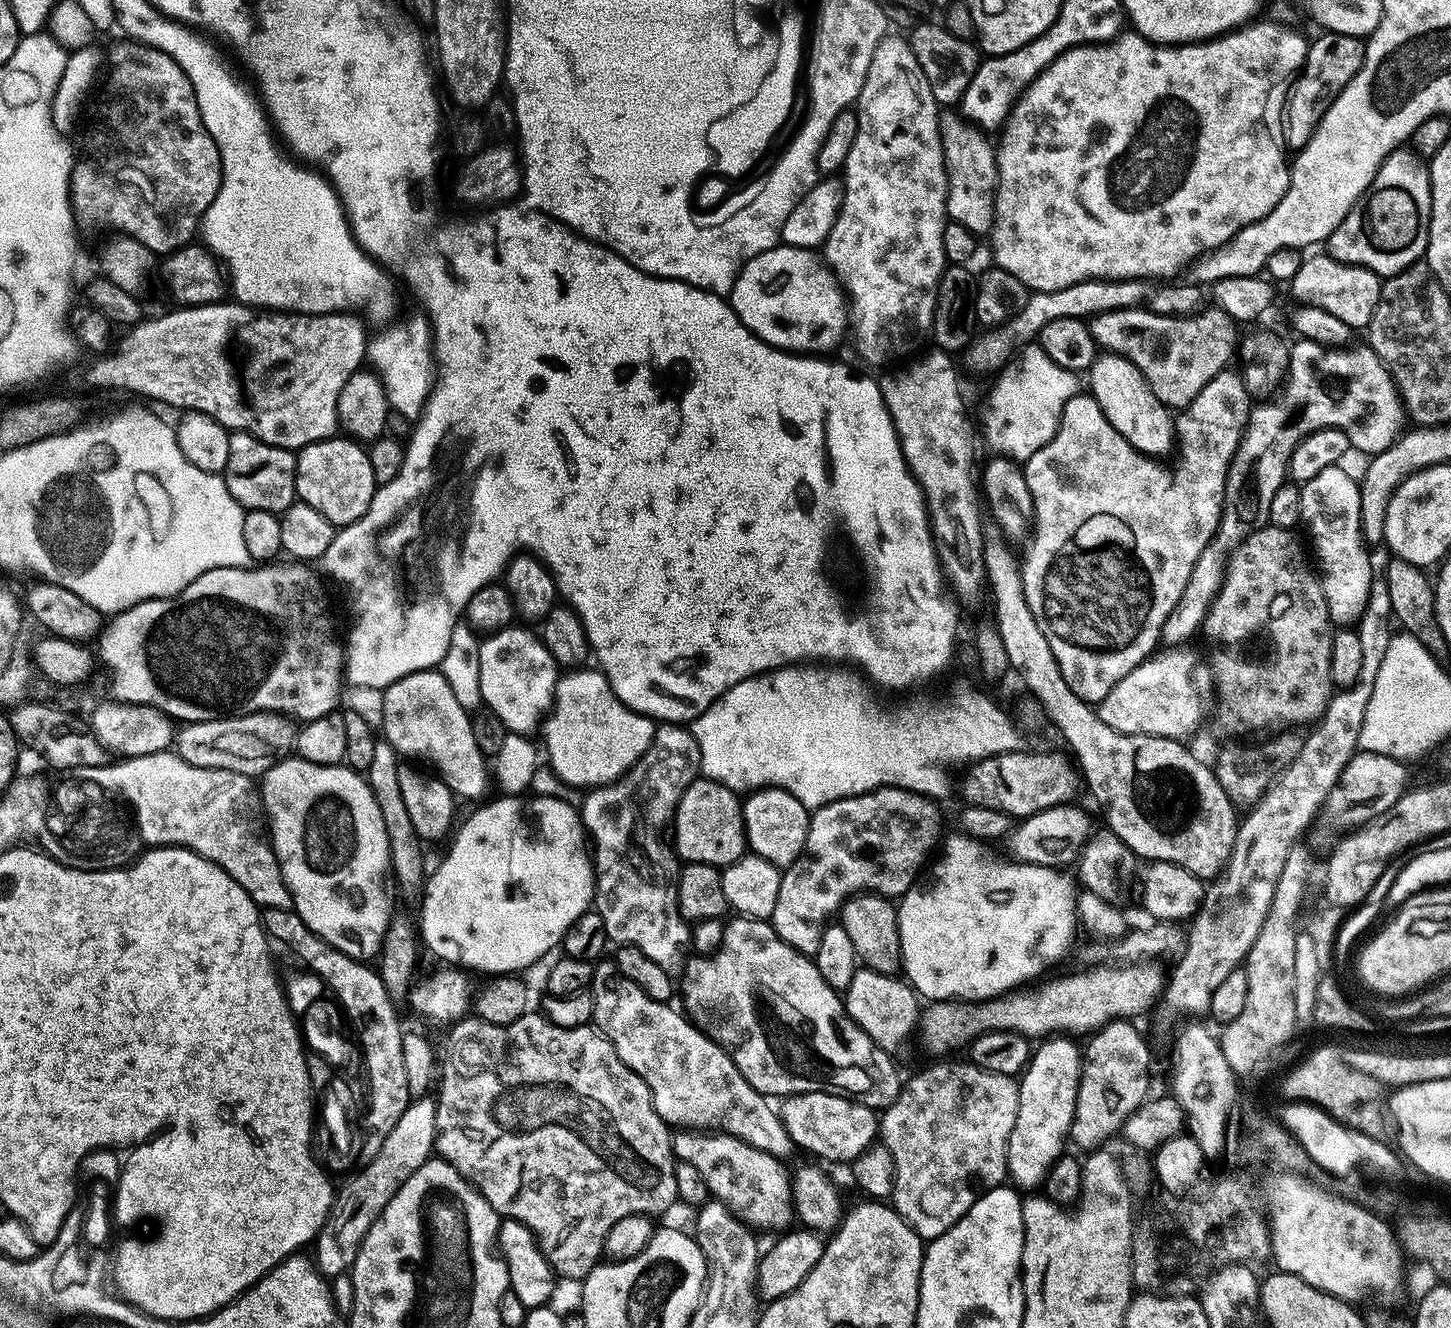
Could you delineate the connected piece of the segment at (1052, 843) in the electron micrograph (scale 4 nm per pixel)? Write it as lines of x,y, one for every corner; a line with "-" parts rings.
1071,803
1059,804
1033,816
1023,817
1006,837
1008,852
1012,855
1009,857
1021,864
1047,868
1063,869
1064,864
1071,865
1079,857
1081,845
1088,840
1094,828
1091,818
1086,813
1072,807

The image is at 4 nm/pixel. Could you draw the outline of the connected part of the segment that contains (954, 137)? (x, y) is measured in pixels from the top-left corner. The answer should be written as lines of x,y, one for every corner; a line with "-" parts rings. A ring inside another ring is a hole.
956,110
940,113
940,137
944,151
944,165
948,175
949,221
966,226
977,234
991,233
996,222
996,190
1000,171
996,168
996,148
985,133
968,123

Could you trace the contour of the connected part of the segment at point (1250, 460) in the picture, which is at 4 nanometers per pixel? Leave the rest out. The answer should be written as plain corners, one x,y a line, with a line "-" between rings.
1302,339
1295,343
1291,345
1288,374
1282,387
1248,413
1248,424
1226,474
1220,525
1206,550
1198,554
1194,574
1190,574
1190,582
1186,582
1186,590
1182,590
1182,598
1178,598
1178,606
1174,606
1164,623
1162,640
1165,645
1187,645
1188,639
1205,627
1208,611
1224,585
1230,557
1251,532
1268,524
1270,501
1285,483
1292,451
1302,441
1323,428
1337,428
1346,434
1355,451
1357,448
1371,458
1391,446
1405,427
1406,413
1396,383
1372,348
1329,346

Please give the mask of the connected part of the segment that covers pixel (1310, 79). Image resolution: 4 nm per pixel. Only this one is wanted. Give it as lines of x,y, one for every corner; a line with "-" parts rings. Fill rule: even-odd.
1325,31
1324,36
1313,39
1308,45
1302,71
1291,81
1290,91
1286,96
1286,115
1284,117
1284,143
1289,149
1299,150
1310,142
1322,114
1326,114
1334,98
1358,74
1364,61
1365,41
1359,36
1338,34
-
1292,88
1292,93
1291,92

